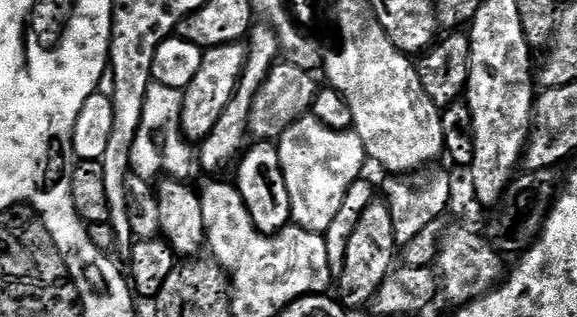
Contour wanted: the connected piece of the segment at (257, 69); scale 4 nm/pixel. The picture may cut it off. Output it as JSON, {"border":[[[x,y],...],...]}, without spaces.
{"border":[[[265,22],[255,23],[254,27],[250,29],[246,44],[246,65],[242,71],[242,77],[238,79],[238,88],[232,94],[228,106],[224,106],[224,114],[220,114],[216,126],[212,126],[212,134],[208,134],[197,149],[196,160],[201,171],[203,168],[206,172],[222,172],[230,163],[231,167],[239,159],[240,153],[248,142],[252,102],[256,98],[260,86],[264,86],[266,76],[271,68],[279,63],[279,60],[277,34],[274,33],[269,24]]]}

